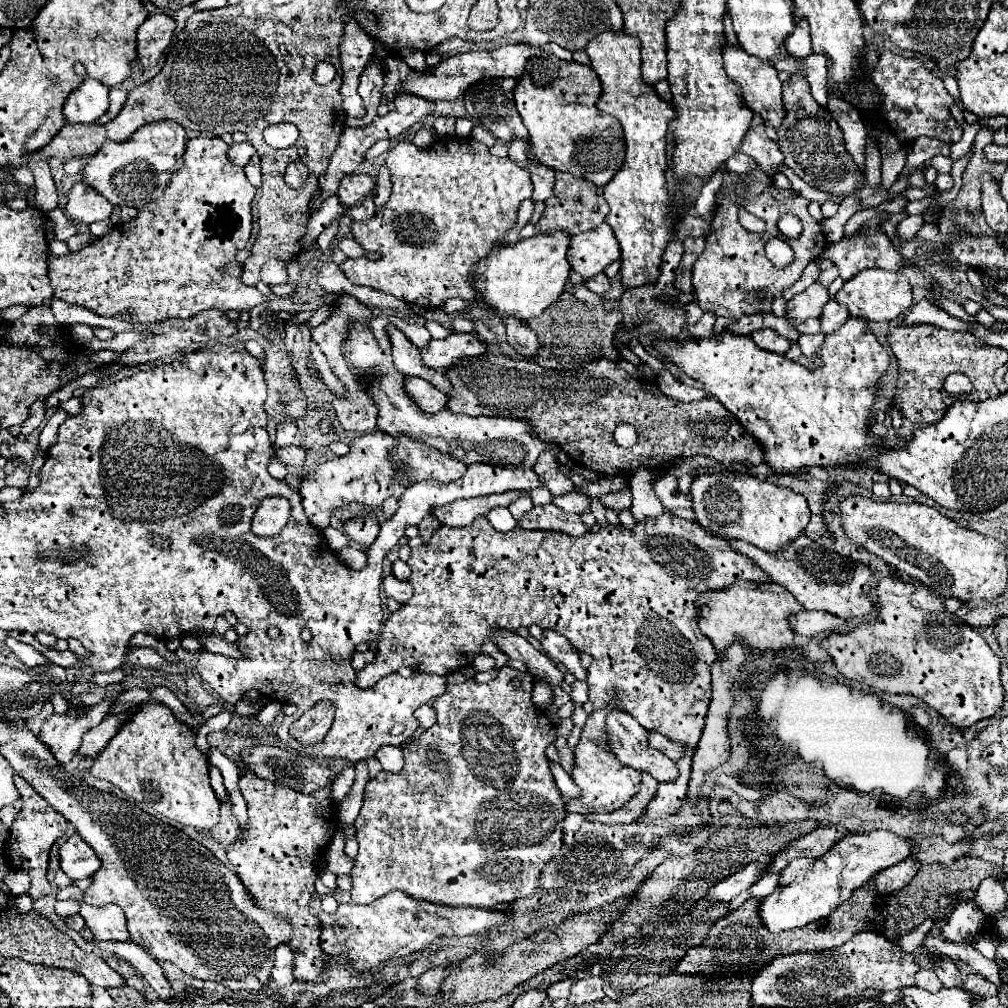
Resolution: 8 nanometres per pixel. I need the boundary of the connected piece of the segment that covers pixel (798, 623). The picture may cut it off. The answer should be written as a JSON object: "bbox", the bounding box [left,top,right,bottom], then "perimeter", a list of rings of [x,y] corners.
{"bbox":[791,611,845,639],"perimeter":[[[799,611],[797,615],[791,617],[791,627],[795,627],[797,635],[803,635],[807,639],[825,633],[825,631],[835,631],[839,627],[843,627],[845,621],[839,617],[833,617],[827,611]]]}

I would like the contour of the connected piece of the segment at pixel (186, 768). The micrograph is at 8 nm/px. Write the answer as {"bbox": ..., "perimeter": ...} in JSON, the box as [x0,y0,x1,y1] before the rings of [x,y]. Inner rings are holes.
{"bbox":[91,703,221,829],"perimeter":[[[149,703],[141,705],[99,753],[91,773],[113,783],[137,803],[149,805],[151,815],[163,815],[197,829],[211,829],[219,821],[221,805],[209,785],[207,769],[207,759],[195,745],[195,731],[181,725],[165,705]]]}

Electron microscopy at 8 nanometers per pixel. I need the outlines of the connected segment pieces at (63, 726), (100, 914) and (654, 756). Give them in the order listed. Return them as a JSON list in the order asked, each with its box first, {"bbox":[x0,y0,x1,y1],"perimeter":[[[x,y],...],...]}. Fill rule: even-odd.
[{"bbox":[39,693,119,767],"perimeter":[[[107,693],[103,703],[97,703],[93,707],[89,707],[87,711],[87,719],[71,719],[69,715],[51,715],[39,733],[41,743],[45,743],[51,753],[55,755],[55,759],[65,767],[73,757],[75,751],[81,747],[81,739],[83,735],[93,729],[95,725],[99,725],[103,721],[103,717],[109,713],[111,709],[111,701],[117,699],[119,693]]]},{"bbox":[81,905,129,941],"perimeter":[[[81,905],[81,917],[85,919],[87,927],[99,941],[129,941],[129,931],[125,927],[123,911],[119,907],[91,907]]]},{"bbox":[607,711,679,783],"perimeter":[[[615,711],[607,719],[609,747],[617,759],[637,771],[649,773],[659,783],[675,781],[679,775],[677,763],[671,763],[665,755],[651,749],[647,743],[647,731],[625,711]]]}]

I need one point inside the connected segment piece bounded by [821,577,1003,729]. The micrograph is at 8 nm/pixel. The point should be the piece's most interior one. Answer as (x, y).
(917, 647)

